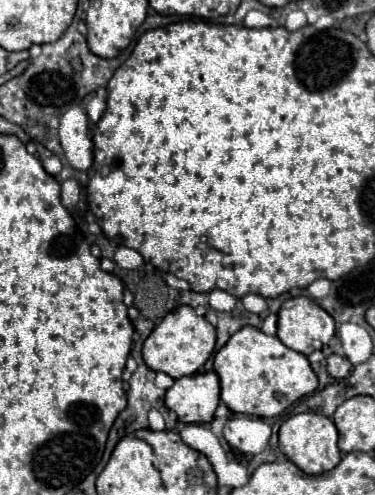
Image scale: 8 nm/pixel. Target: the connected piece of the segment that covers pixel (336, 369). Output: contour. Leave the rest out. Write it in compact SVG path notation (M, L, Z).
M342 355L328 357L328 373L334 379L346 379L352 373L352 369L354 369L354 365L346 357L342 357Z

